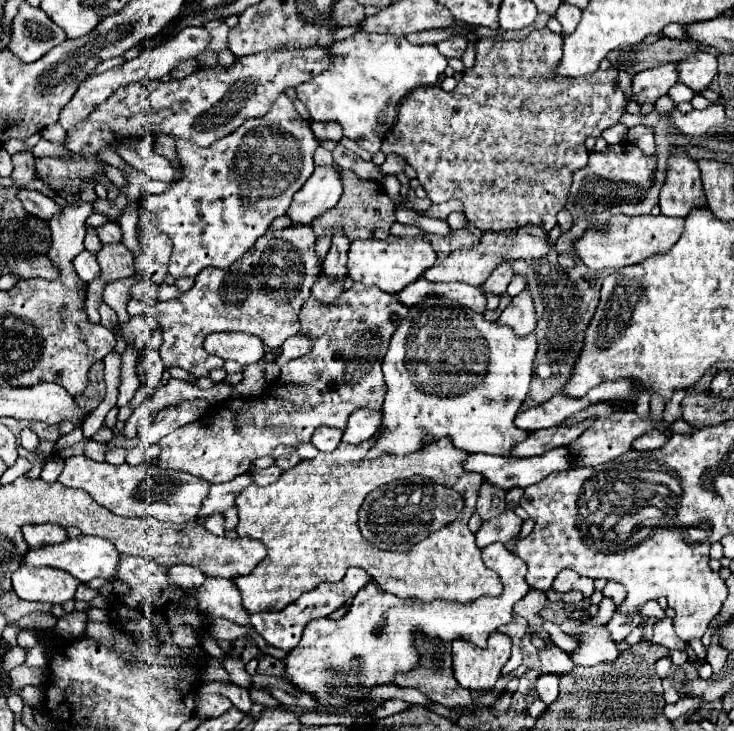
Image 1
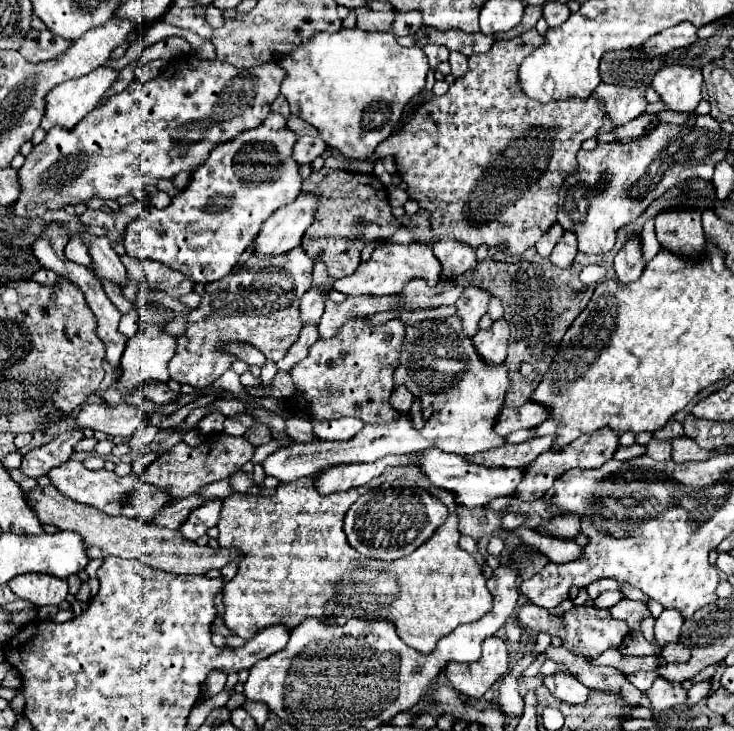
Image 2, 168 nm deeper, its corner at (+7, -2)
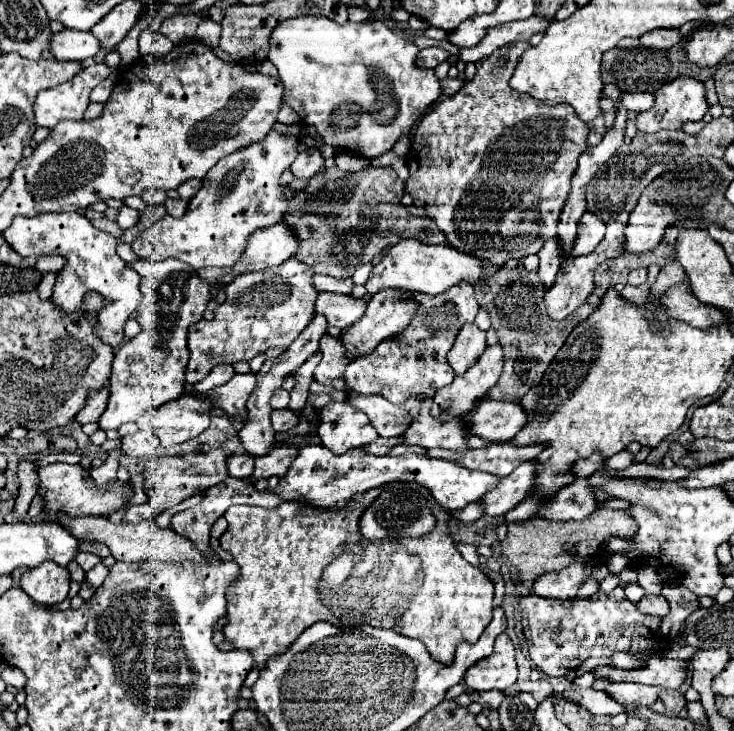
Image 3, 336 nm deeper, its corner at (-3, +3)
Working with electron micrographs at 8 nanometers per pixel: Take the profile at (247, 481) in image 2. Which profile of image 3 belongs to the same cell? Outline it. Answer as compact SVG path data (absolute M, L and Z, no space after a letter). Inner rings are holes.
M246 453L242 455L230 455L228 459L228 473L236 479L248 479L254 473L254 459Z

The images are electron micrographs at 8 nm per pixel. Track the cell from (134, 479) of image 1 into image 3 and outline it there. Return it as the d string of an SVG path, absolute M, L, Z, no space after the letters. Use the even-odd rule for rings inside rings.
M50 463L40 467L40 491L46 499L44 511L48 511L50 521L58 521L58 511L66 511L70 517L74 515L110 515L118 509L124 509L134 495L134 487L130 481L122 483L120 479L110 481L106 487L98 487L92 479L90 471L82 465L68 465L68 463Z

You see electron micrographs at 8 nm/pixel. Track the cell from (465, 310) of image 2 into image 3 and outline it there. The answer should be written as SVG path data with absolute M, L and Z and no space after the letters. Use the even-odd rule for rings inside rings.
M466 323L458 331L454 347L450 349L446 359L452 365L452 369L460 375L464 373L464 369L468 369L468 365L472 365L472 361L476 361L476 357L480 357L484 345L486 345L486 331L482 331L476 323Z

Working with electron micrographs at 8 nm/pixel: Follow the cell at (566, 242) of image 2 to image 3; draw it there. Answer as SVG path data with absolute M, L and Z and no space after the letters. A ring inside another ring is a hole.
M586 211L580 221L578 221L578 235L576 241L568 253L568 257L580 257L580 255L588 255L590 251L594 251L594 247L602 241L604 237L604 221L598 219L594 213Z

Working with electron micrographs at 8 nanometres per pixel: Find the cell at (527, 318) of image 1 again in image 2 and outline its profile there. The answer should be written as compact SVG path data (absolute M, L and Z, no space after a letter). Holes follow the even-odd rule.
M496 320L490 330L478 330L472 342L474 348L478 350L478 356L488 366L498 366L506 358L508 338L510 338L510 326L504 320Z

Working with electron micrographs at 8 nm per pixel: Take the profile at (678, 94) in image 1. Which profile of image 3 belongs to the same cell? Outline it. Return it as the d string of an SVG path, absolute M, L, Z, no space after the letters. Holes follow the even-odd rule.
M626 93L624 105L634 111L648 111L654 105L654 95L652 93Z

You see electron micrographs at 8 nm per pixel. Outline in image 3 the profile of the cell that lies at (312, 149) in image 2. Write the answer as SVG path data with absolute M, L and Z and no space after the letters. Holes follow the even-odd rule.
M308 147L304 151L298 153L296 161L292 163L292 173L294 177L300 177L300 179L310 179L318 173L318 169L324 167L324 157L320 153L320 149L316 147Z

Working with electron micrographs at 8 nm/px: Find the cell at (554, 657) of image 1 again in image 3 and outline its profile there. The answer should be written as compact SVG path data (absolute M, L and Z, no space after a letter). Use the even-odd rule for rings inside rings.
M572 683L572 687L566 689L562 695L564 695L564 699L586 707L594 715L618 715L618 713L624 711L624 707L620 707L606 691L580 689Z

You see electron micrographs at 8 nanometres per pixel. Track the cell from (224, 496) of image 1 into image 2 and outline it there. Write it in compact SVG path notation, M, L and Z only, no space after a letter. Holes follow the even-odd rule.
M192 494L188 498L170 502L170 506L166 506L166 510L162 510L162 514L158 514L158 518L152 518L152 520L142 520L140 518L140 522L154 522L156 526L166 526L166 528L178 530L180 524L188 518L188 514L194 508L198 508L200 504L204 504L204 500L198 494Z

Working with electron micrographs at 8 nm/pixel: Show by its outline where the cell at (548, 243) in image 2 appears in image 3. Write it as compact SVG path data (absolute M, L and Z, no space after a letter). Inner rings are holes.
M548 239L544 243L544 247L538 251L538 257L540 257L540 269L538 269L538 275L540 275L540 281L550 287L556 279L556 273L560 269L560 257L562 255L562 245L560 245L560 239Z

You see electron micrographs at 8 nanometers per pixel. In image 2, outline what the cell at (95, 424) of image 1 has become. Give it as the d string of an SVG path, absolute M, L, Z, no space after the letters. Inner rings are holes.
M70 430L66 434L56 436L46 446L34 448L22 456L20 472L24 472L30 478L38 478L48 474L52 466L60 466L62 462L70 460L70 454L74 452L74 444L82 440L82 430Z

